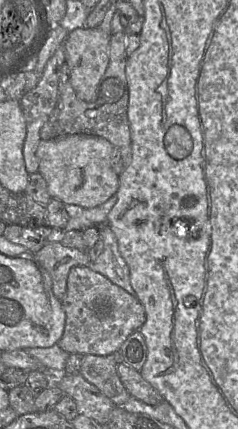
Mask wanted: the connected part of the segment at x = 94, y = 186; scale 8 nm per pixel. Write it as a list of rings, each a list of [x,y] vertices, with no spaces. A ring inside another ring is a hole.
[[[87,134],[60,136],[39,142],[36,156],[48,193],[64,204],[94,208],[117,193],[119,178],[112,166],[113,145],[105,138]]]

